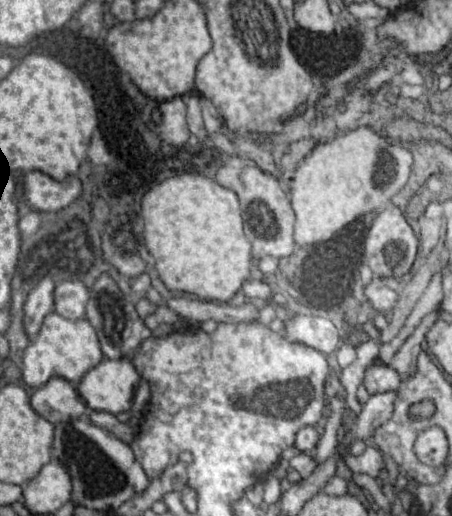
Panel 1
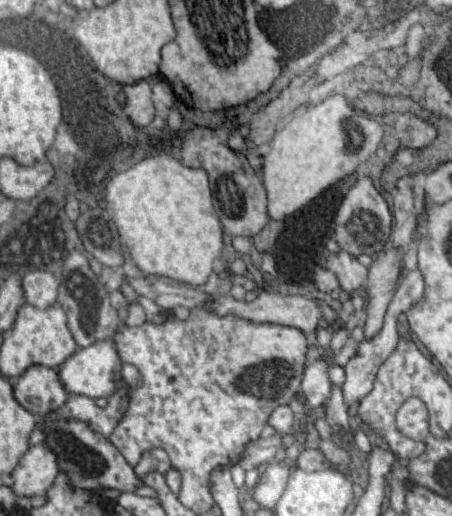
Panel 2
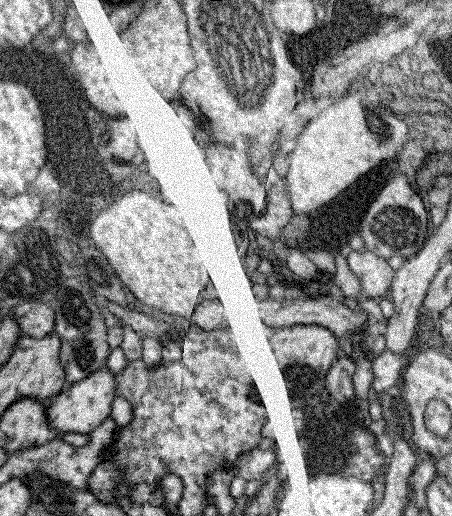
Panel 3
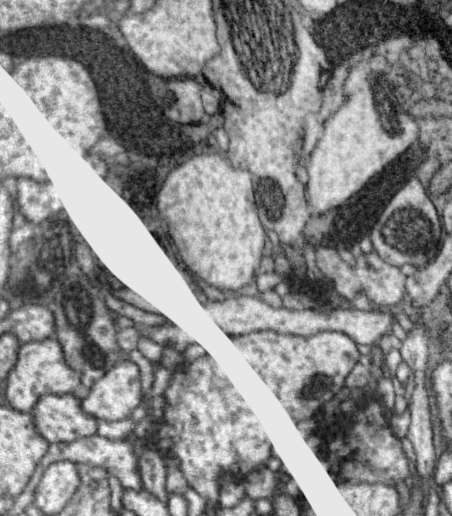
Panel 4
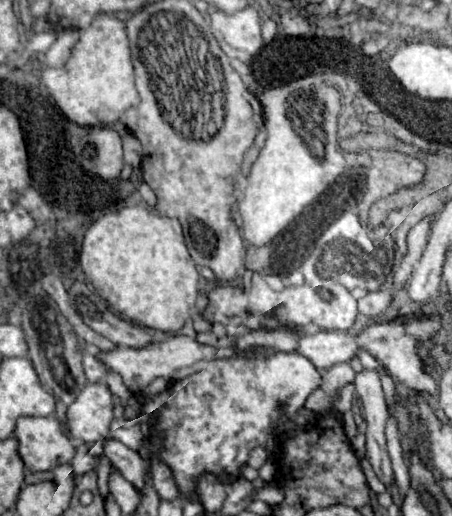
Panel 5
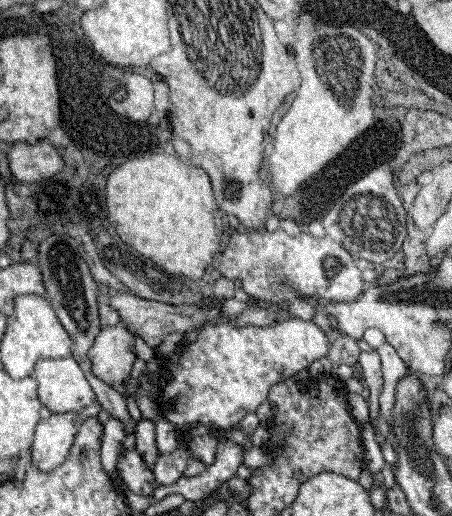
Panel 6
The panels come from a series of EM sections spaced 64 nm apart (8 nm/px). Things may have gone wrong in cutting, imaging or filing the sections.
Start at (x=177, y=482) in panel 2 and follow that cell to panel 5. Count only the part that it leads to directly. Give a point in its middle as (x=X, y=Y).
(x=191, y=510)

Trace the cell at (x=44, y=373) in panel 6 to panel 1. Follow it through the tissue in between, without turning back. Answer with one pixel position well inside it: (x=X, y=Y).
(x=57, y=401)

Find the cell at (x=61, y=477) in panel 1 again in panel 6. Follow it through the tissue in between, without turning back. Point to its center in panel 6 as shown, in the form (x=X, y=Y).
(x=54, y=436)

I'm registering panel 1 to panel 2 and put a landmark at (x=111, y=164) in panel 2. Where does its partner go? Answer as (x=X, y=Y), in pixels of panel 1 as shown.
(x=143, y=178)

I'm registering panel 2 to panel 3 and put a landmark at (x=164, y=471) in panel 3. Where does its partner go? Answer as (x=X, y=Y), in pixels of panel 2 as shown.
(x=168, y=462)

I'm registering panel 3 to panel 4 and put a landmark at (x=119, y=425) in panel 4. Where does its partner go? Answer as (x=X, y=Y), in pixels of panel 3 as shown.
(x=87, y=434)

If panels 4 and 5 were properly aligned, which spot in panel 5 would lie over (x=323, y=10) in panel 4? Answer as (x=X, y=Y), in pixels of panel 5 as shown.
(x=247, y=48)

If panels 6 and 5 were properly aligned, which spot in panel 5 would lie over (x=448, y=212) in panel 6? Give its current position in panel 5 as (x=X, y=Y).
(x=438, y=237)

